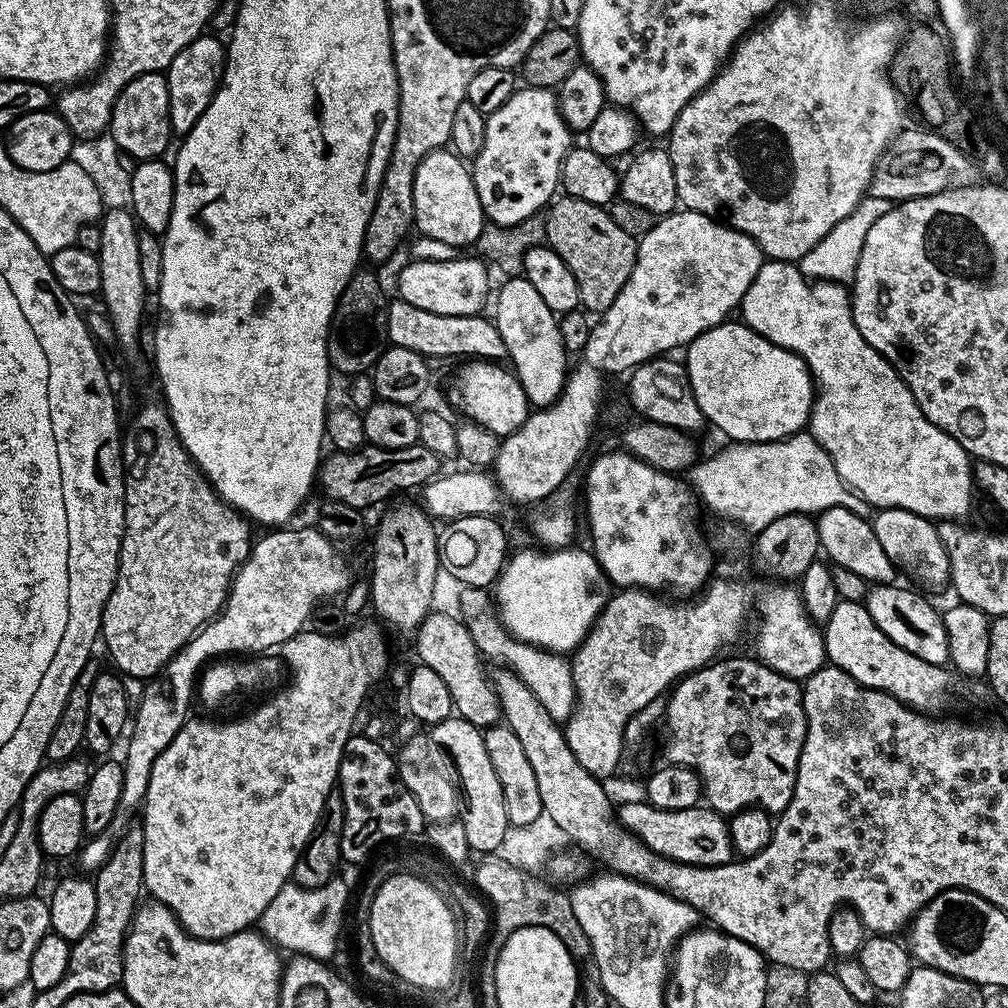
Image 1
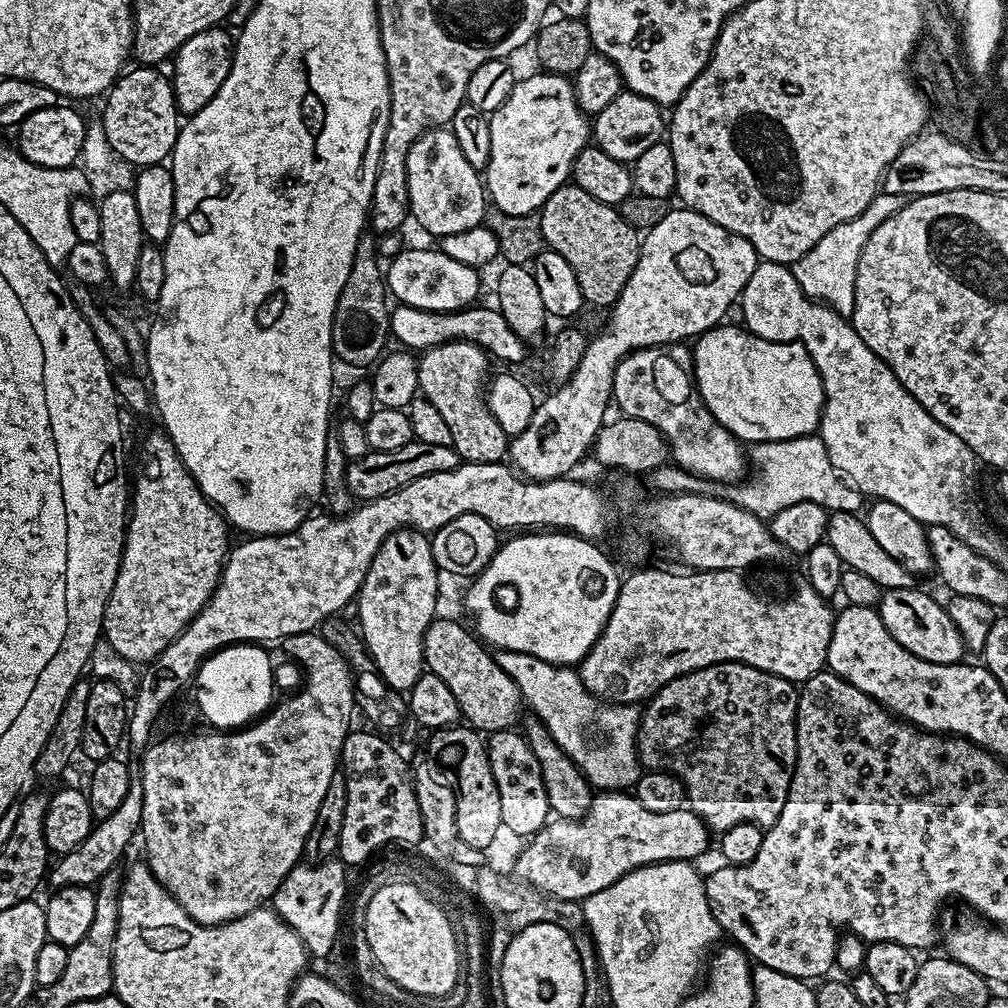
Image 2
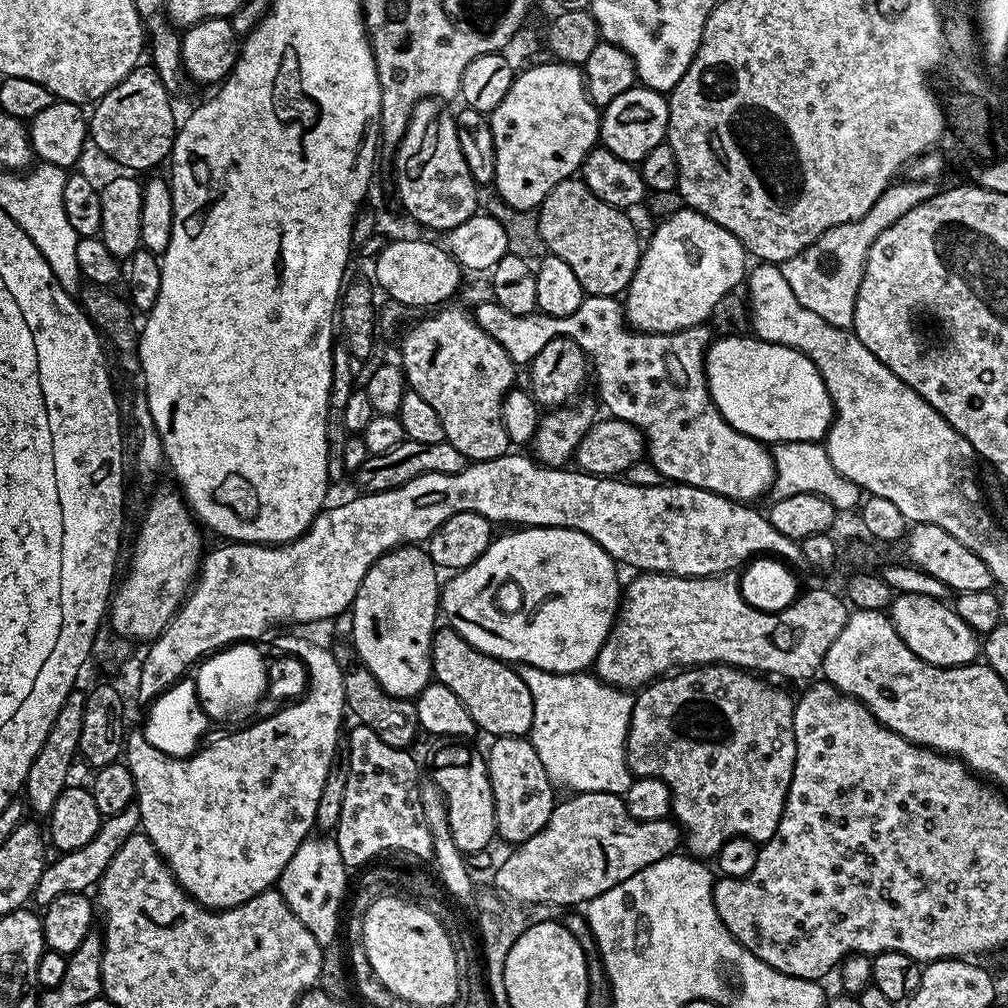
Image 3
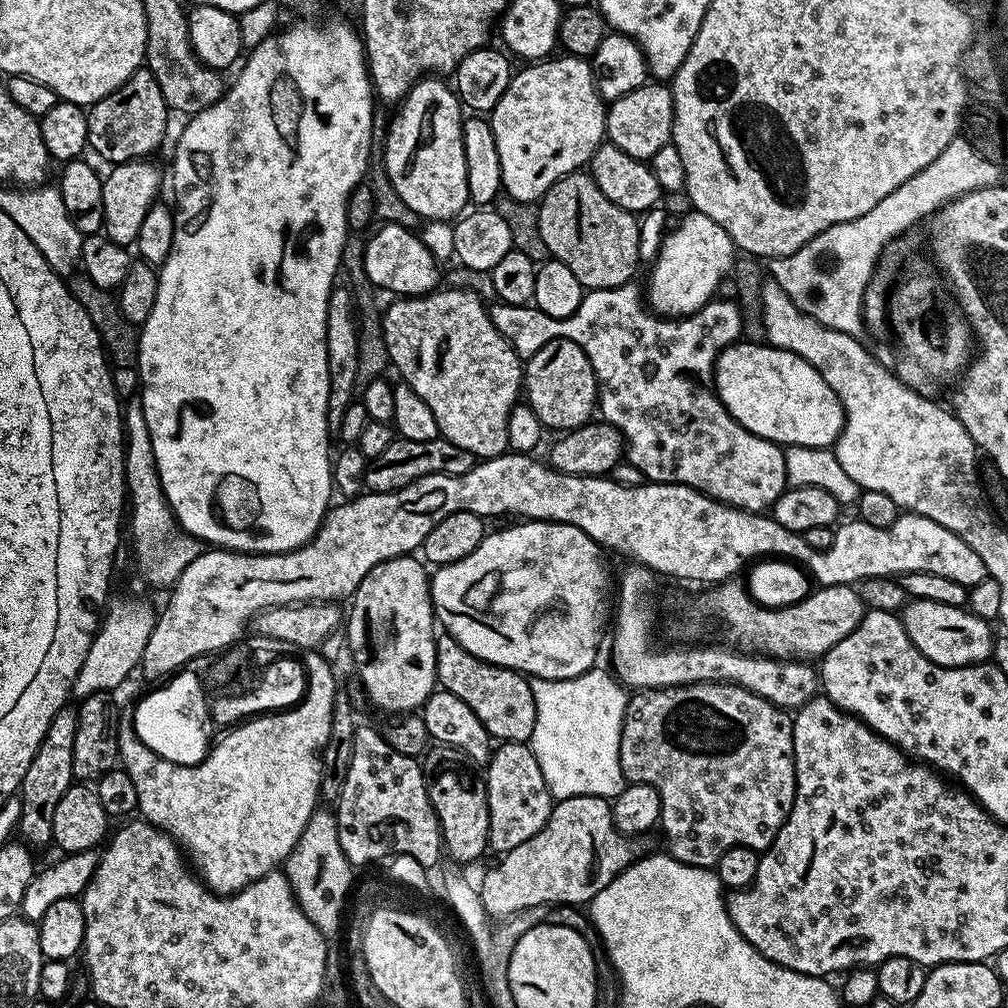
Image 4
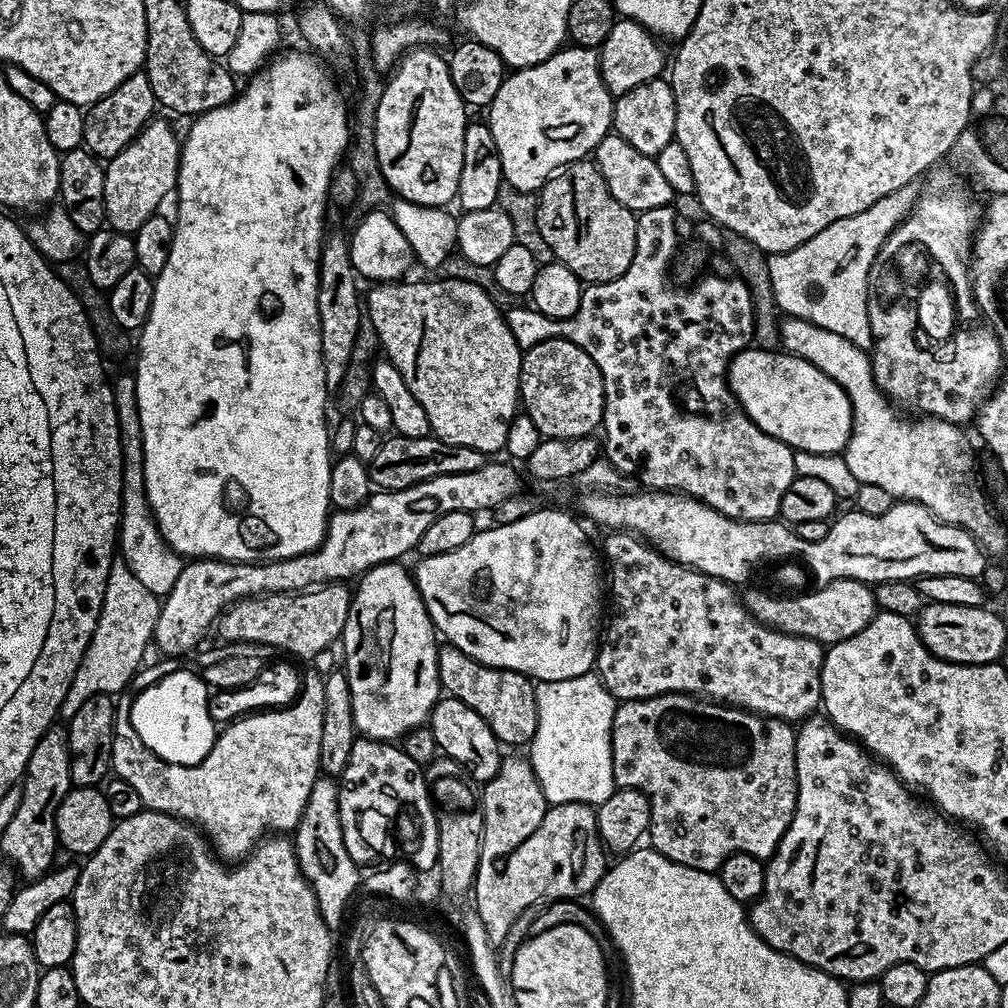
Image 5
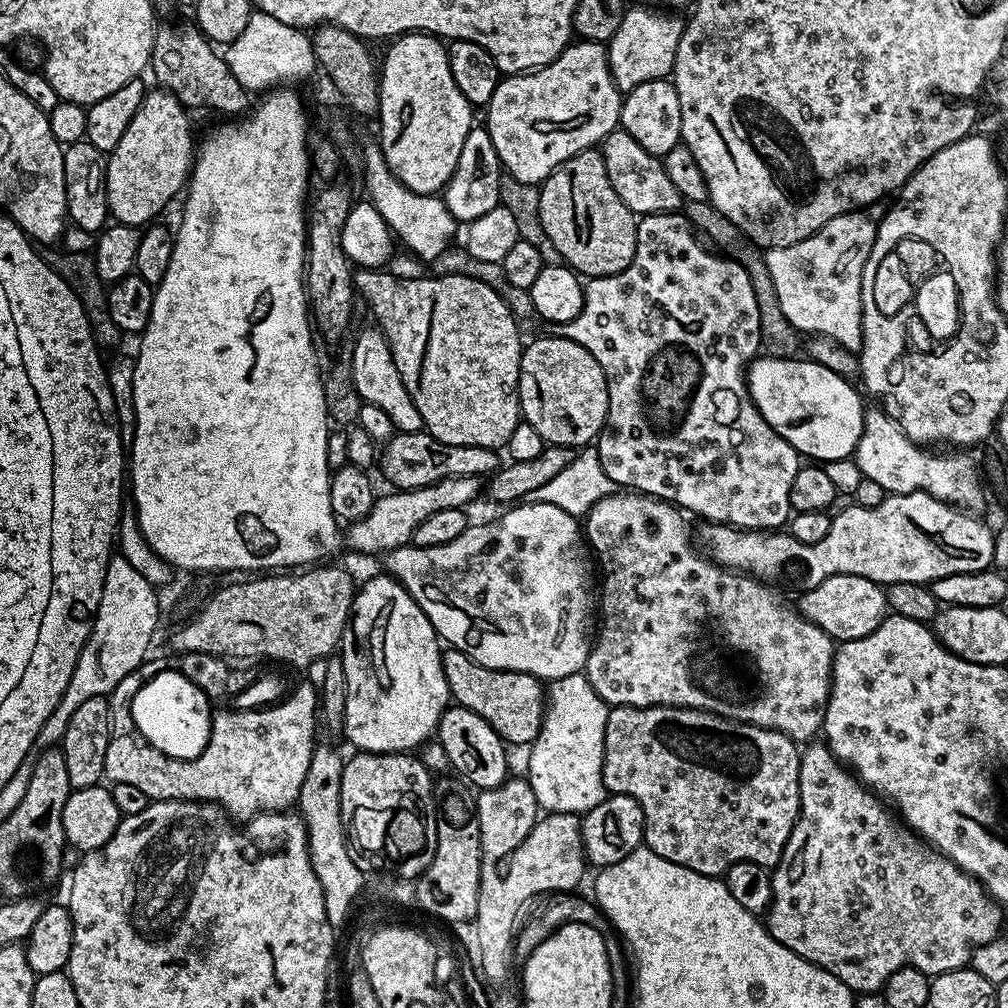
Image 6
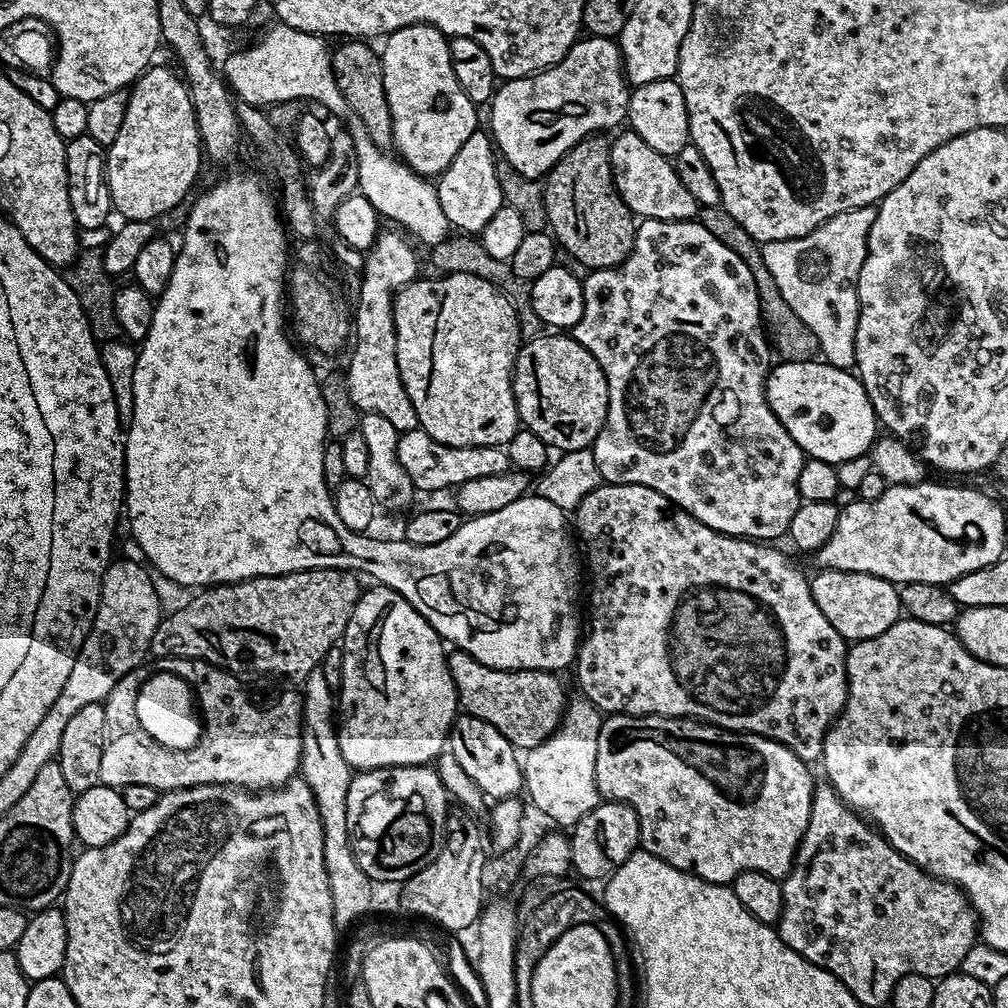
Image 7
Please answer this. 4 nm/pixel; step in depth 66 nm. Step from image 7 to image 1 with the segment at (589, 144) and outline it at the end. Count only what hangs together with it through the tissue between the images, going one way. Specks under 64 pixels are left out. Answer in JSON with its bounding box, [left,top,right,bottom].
[547,194,639,314]

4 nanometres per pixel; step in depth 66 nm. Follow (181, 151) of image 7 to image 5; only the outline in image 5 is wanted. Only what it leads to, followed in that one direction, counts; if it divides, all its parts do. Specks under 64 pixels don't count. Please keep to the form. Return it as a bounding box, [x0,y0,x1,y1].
[104,118,181,234]

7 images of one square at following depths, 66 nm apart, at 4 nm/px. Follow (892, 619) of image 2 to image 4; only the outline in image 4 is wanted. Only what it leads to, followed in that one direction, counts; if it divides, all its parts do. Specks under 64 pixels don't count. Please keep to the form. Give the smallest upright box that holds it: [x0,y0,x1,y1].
[902,598,993,668]

